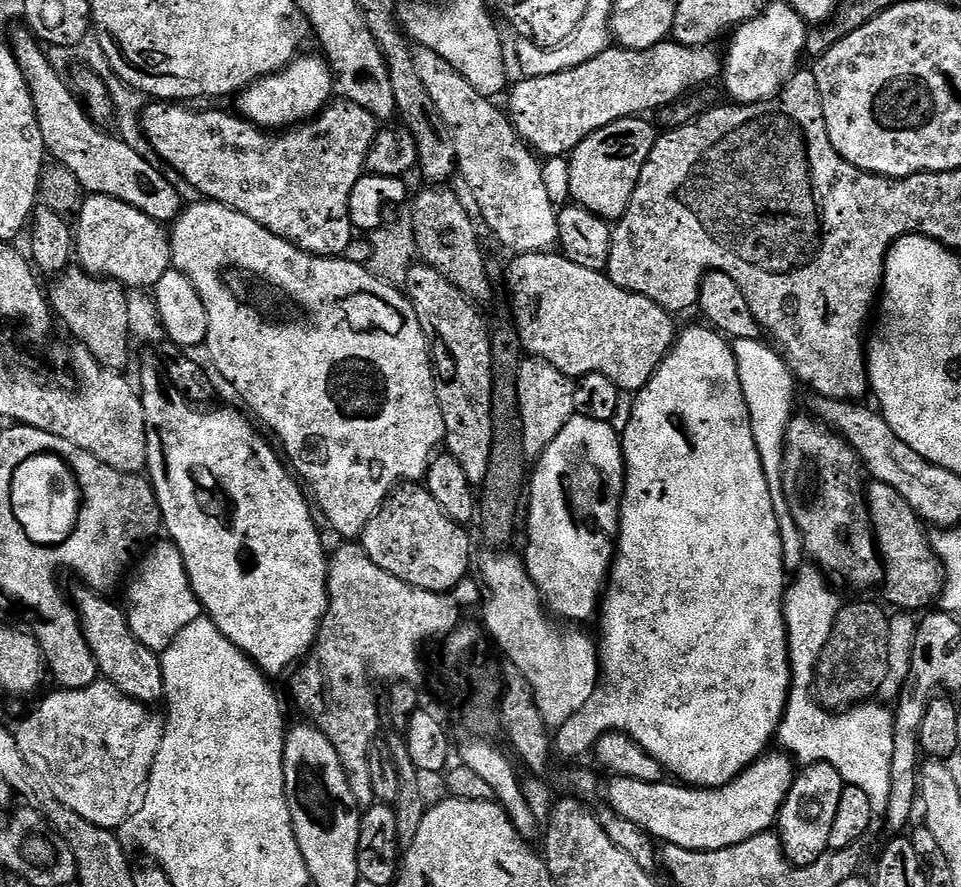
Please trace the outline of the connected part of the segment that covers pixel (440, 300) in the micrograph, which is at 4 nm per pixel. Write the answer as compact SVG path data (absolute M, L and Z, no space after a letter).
M423 262L413 264L408 271L406 295L418 314L418 322L422 330L428 336L434 373L438 381L436 397L444 419L446 451L454 458L458 458L458 462L462 462L462 470L466 470L466 478L470 478L472 484L480 486L486 478L492 444L490 324L488 326L484 321L484 316L480 313L483 311L466 299L462 290L458 290L458 286L451 284L429 264Z

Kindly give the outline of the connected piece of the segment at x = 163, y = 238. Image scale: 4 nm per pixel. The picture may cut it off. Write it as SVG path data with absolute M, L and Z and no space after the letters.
M89 195L74 224L74 256L92 276L117 280L128 290L152 290L172 267L172 242L165 225L142 210L109 196Z

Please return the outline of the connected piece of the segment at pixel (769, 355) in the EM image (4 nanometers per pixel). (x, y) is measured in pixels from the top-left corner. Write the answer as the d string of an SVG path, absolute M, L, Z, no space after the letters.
M738 339L731 343L735 364L738 366L739 382L742 383L743 397L750 410L751 430L754 431L755 445L766 474L770 500L774 505L775 517L781 522L791 521L789 502L784 494L784 442L785 432L794 414L792 406L798 382L787 361L769 344L761 339Z

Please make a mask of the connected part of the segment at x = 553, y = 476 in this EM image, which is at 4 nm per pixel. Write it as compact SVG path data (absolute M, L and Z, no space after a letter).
M572 416L570 422L566 422L566 426L562 426L562 430L558 430L558 438L554 438L554 442L550 442L550 446L540 455L535 468L536 473L533 471L530 476L532 497L528 496L526 500L526 510L528 506L528 549L522 552L524 565L534 586L543 597L547 611L553 617L564 622L580 622L576 620L588 620L591 616L593 619L602 607L602 597L606 591L612 561L616 555L616 537L620 535L620 498L624 495L624 449L621 437L609 422L598 422L594 418L586 418L585 416Z

